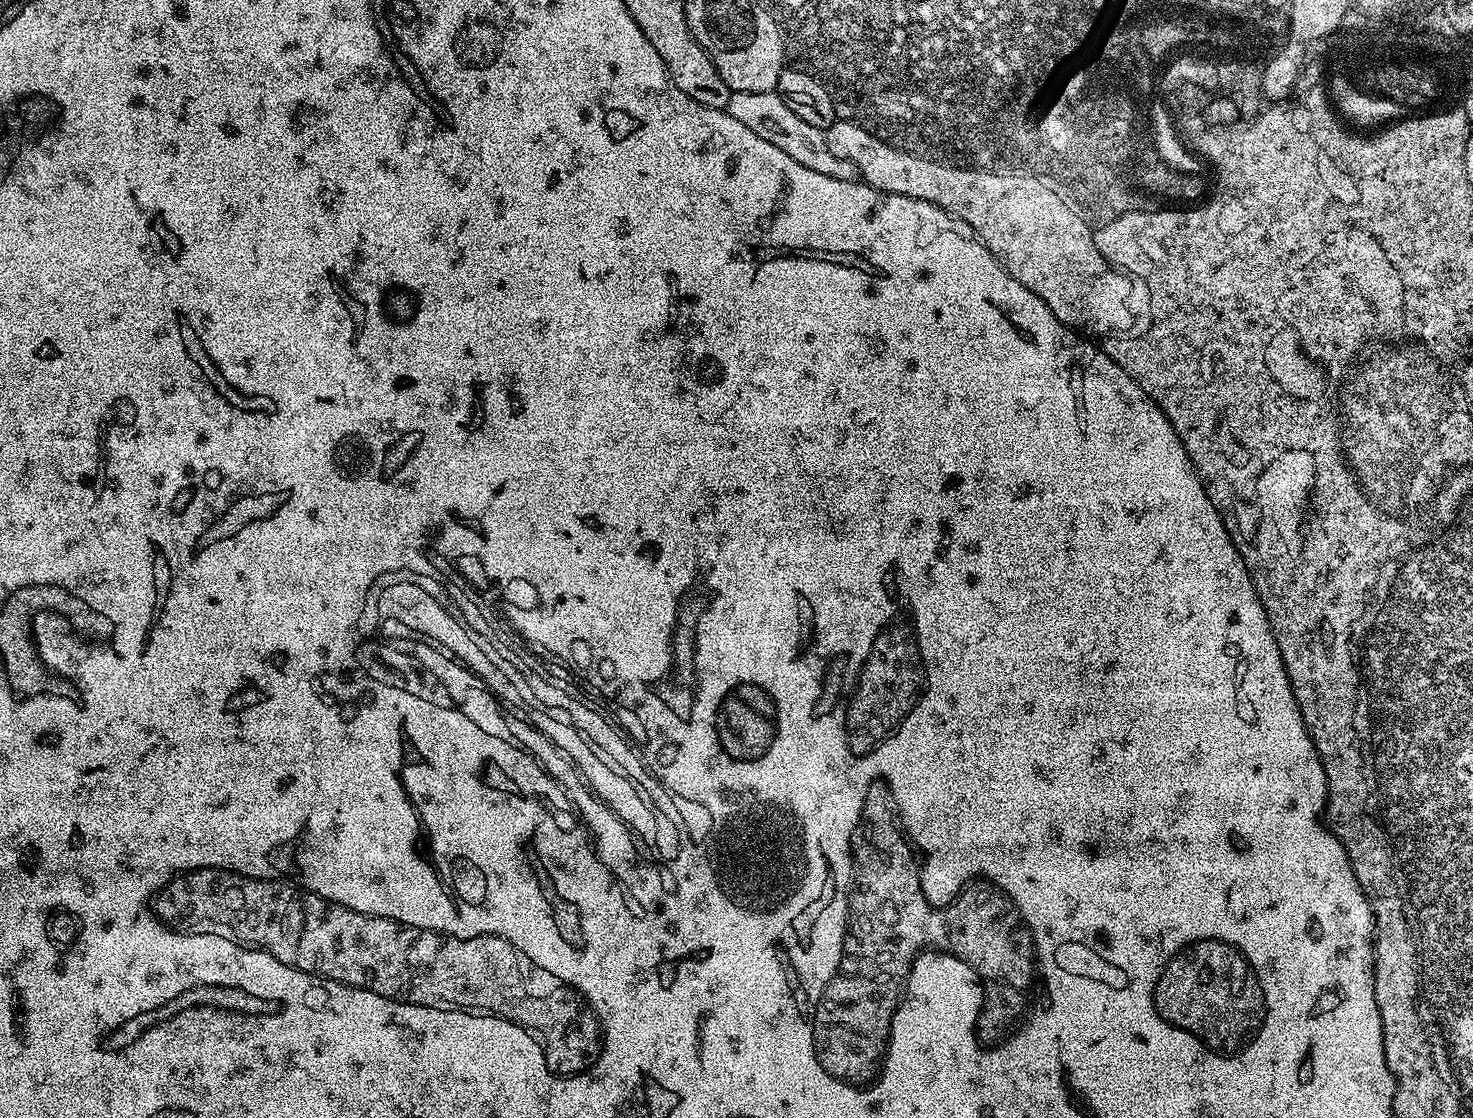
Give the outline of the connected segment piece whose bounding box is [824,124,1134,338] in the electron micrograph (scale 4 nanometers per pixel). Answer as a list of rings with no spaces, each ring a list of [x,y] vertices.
[[[832,124],[824,132],[824,137],[826,146],[830,146],[830,154],[846,158],[846,162],[854,162],[854,166],[858,166],[863,183],[877,188],[879,192],[930,202],[962,223],[969,224],[977,240],[984,243],[998,263],[1014,279],[1022,282],[1026,290],[1038,294],[1054,318],[1061,320],[1066,327],[1085,337],[1097,338],[1131,326],[1133,277],[1112,267],[1106,258],[1102,258],[1084,219],[1072,212],[1064,198],[1054,190],[1047,186],[1040,188],[1036,180],[1016,180],[1016,176],[984,176],[982,169],[979,172],[952,172],[952,168],[940,168],[940,164],[924,164],[924,160],[912,160],[912,156],[900,156],[900,152],[892,152],[892,148],[884,148],[884,144],[876,144],[872,136],[864,136],[864,132],[860,132],[860,128],[852,128],[852,124]]]

